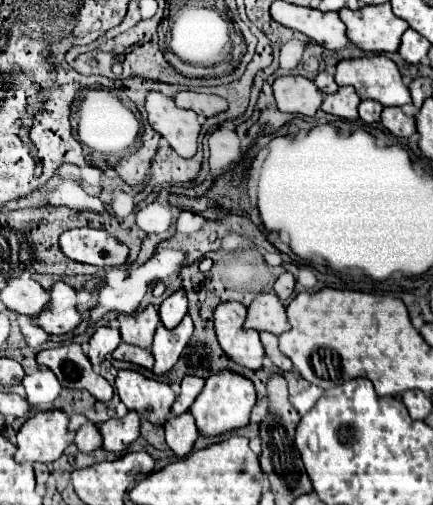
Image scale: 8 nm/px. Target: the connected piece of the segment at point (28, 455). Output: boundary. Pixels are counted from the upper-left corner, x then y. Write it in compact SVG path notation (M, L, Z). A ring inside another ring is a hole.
M62 410L52 412L38 412L30 420L26 420L18 432L18 450L16 450L16 462L54 462L62 456L64 448L72 442L74 434L68 432L68 416Z

